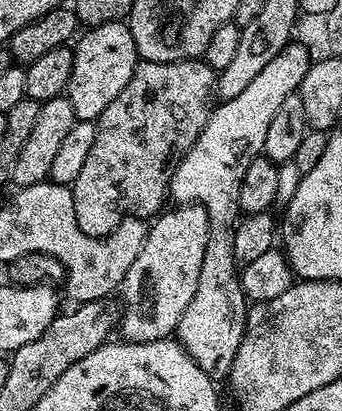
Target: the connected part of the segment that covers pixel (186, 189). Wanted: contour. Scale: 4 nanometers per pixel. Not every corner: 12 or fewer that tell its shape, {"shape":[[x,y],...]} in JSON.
{"shape":[[287,45],[211,112],[170,175],[210,224],[176,340],[229,378],[248,298],[234,238],[244,171],[312,55]]}

